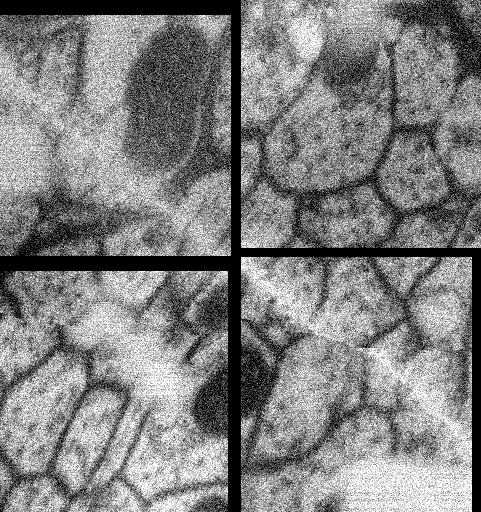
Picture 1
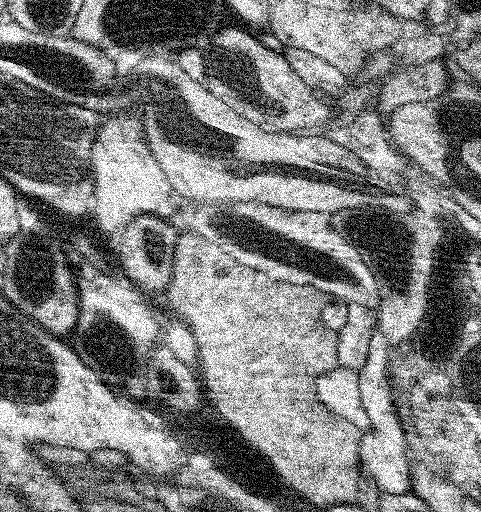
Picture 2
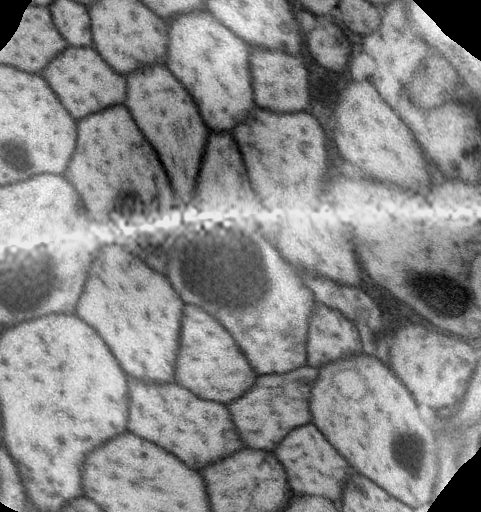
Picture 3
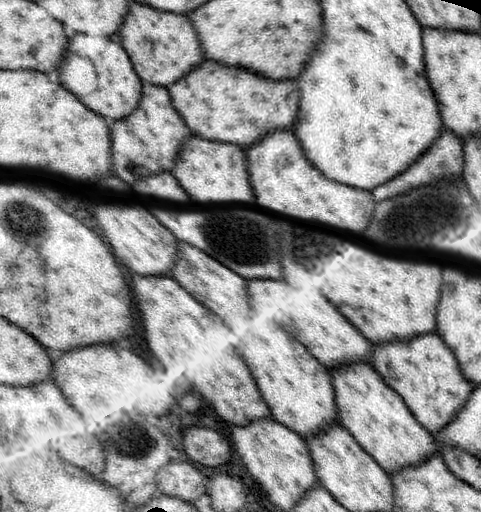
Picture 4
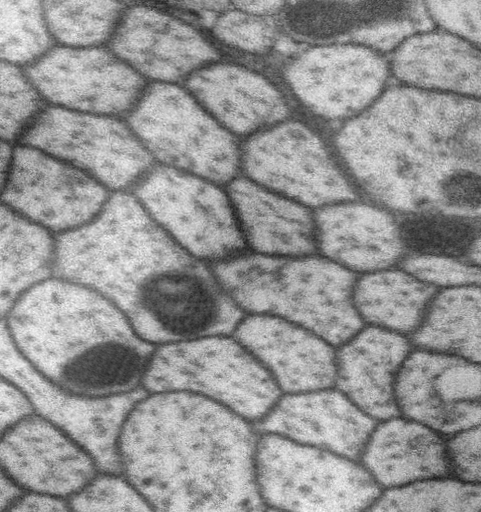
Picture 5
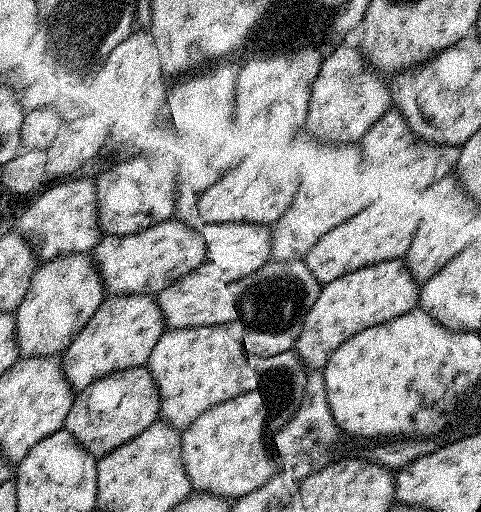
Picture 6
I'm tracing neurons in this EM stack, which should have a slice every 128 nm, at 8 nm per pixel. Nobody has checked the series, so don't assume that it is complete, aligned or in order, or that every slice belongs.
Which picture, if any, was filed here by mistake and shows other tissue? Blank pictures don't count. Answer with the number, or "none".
2

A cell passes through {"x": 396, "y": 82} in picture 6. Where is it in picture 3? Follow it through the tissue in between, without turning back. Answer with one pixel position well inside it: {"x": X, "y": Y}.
{"x": 312, "y": 465}

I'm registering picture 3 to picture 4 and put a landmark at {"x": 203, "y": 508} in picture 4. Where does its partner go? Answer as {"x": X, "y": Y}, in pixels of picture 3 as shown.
{"x": 355, "y": 0}

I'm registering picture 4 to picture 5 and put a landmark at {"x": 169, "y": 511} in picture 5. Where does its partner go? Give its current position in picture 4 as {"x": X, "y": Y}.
{"x": 406, "y": 53}

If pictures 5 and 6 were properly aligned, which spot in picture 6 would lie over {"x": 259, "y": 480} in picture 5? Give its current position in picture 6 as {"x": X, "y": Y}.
{"x": 456, "y": 332}

